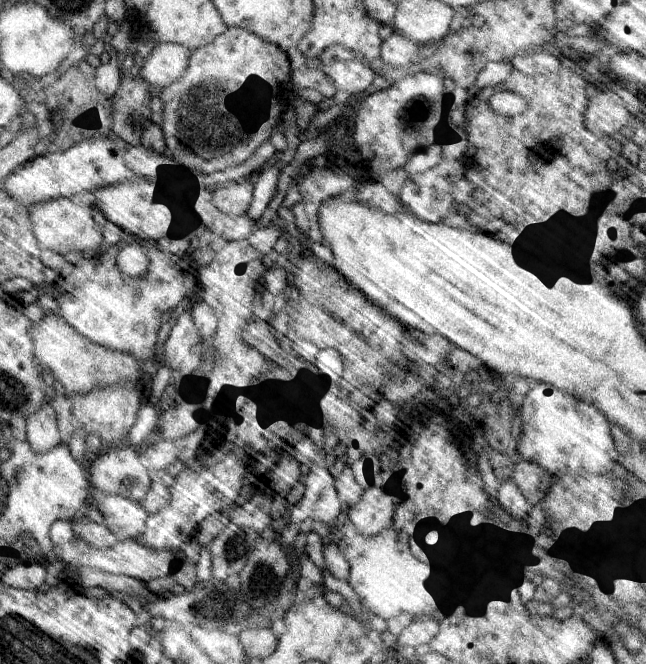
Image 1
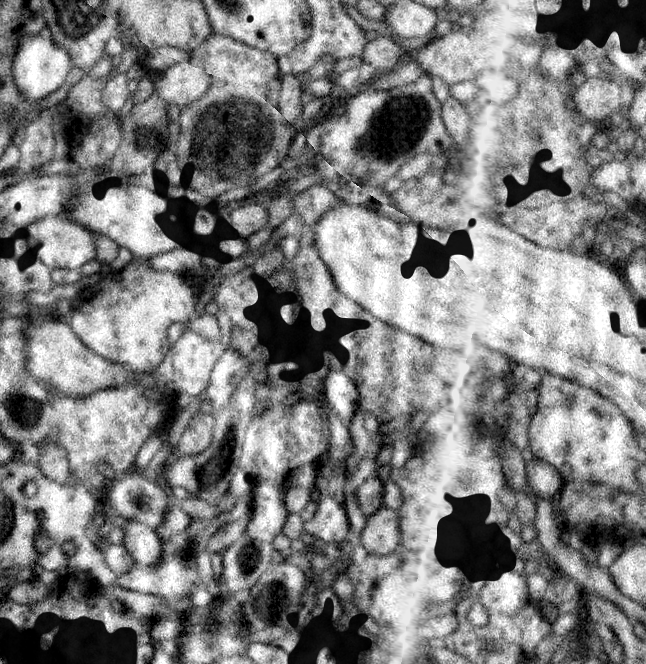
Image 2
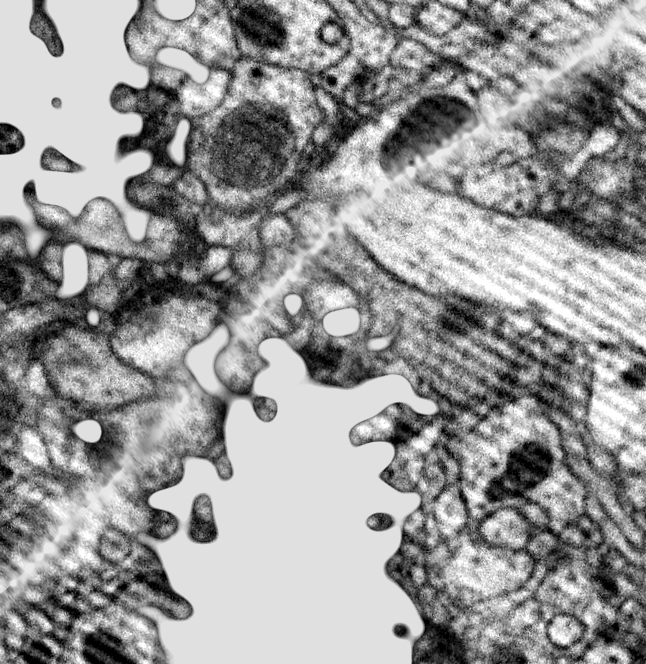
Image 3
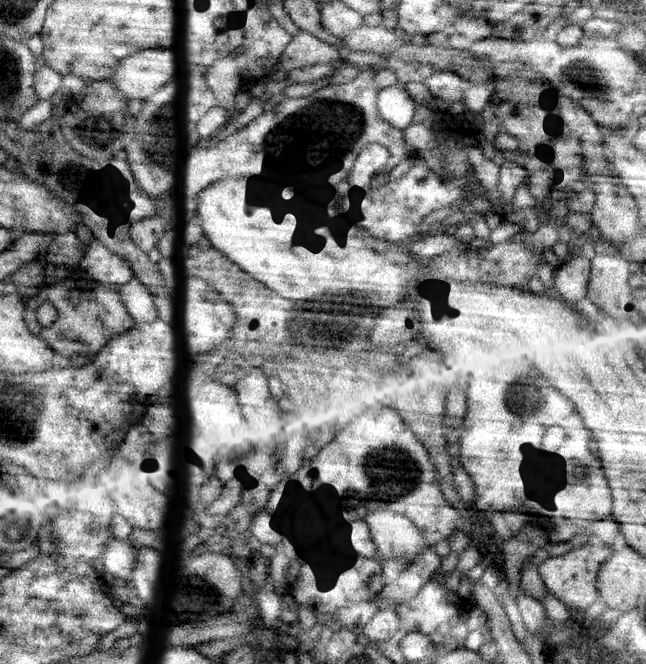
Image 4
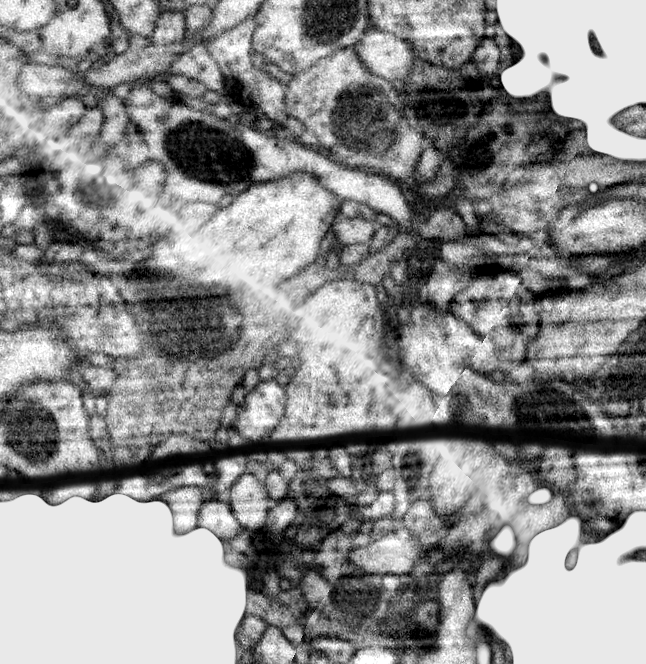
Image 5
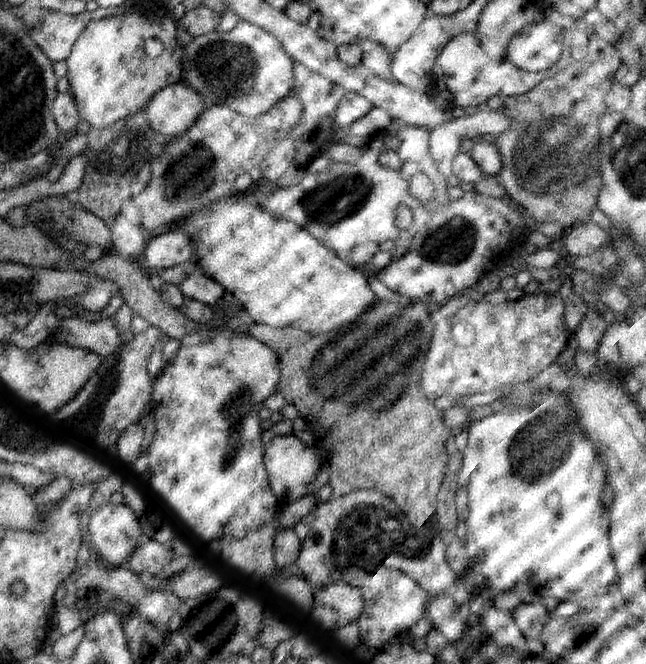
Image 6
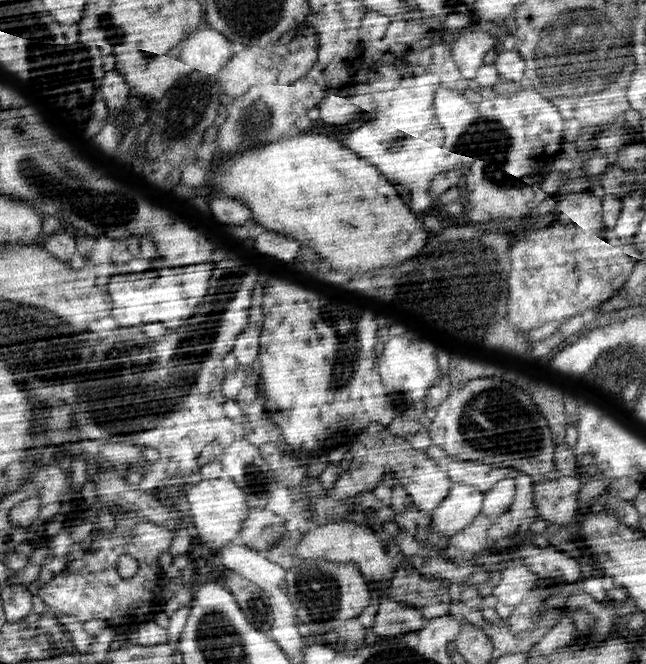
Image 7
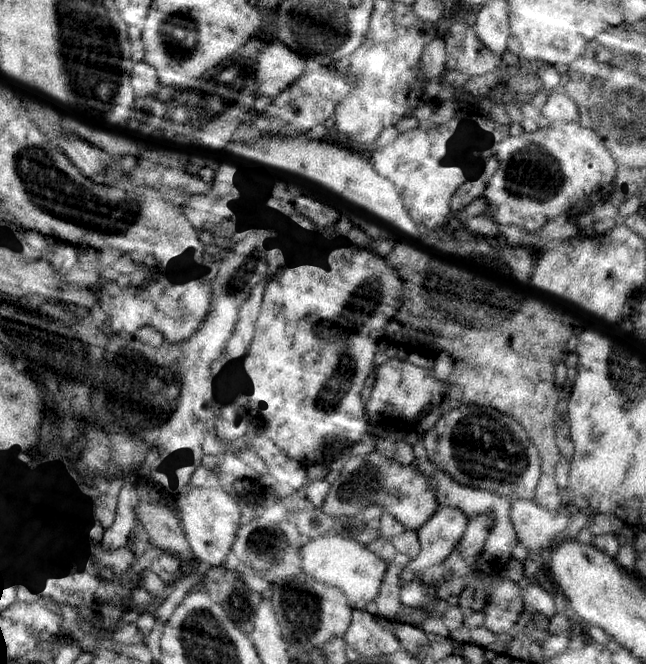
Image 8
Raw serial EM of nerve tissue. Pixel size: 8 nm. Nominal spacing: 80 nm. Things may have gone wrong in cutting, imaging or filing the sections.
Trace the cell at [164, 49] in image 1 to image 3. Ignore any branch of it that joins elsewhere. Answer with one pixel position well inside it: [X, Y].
[202, 91]

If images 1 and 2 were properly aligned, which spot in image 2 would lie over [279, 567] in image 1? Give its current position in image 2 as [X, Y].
[288, 585]

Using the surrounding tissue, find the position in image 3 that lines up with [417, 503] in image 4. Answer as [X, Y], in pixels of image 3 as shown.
[555, 486]

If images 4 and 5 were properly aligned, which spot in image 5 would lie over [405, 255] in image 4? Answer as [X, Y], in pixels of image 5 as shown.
[115, 270]

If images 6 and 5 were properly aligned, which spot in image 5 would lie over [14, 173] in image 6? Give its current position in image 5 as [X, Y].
[537, 113]

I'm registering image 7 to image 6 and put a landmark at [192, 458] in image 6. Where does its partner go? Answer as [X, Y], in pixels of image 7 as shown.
[308, 368]

